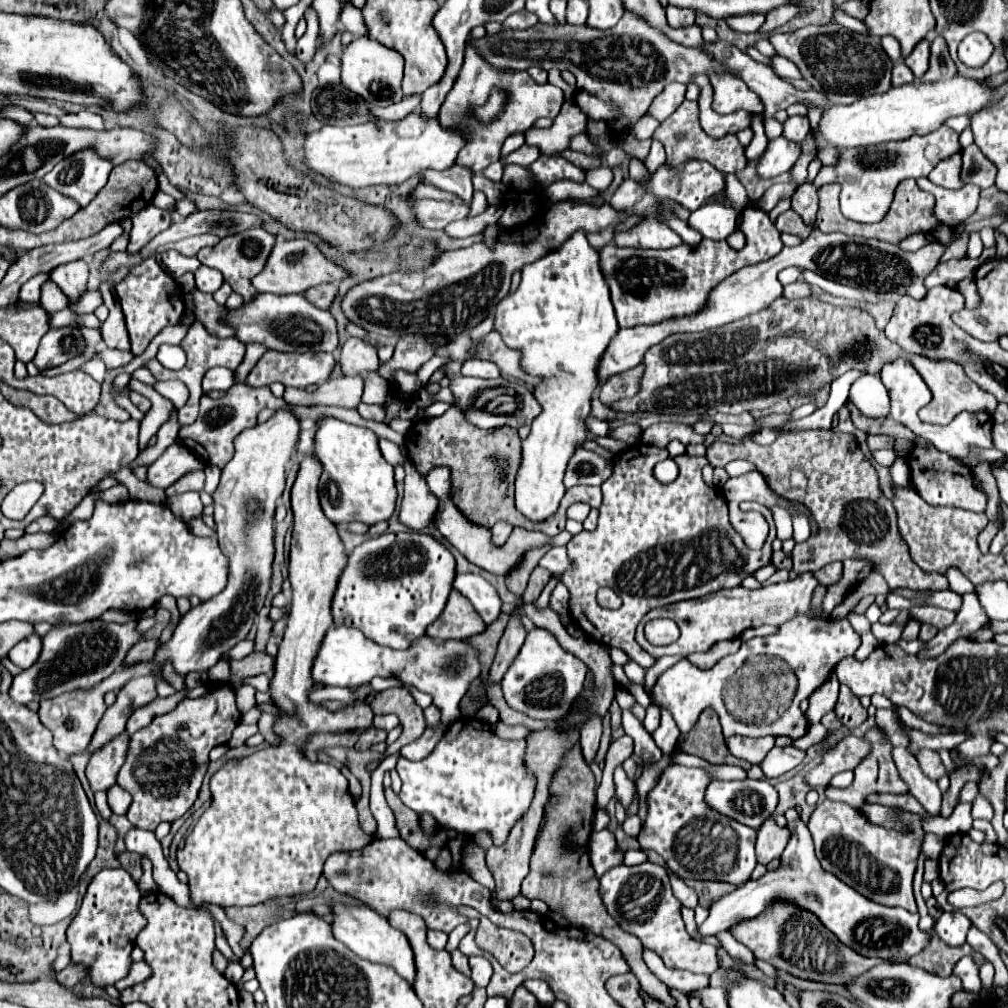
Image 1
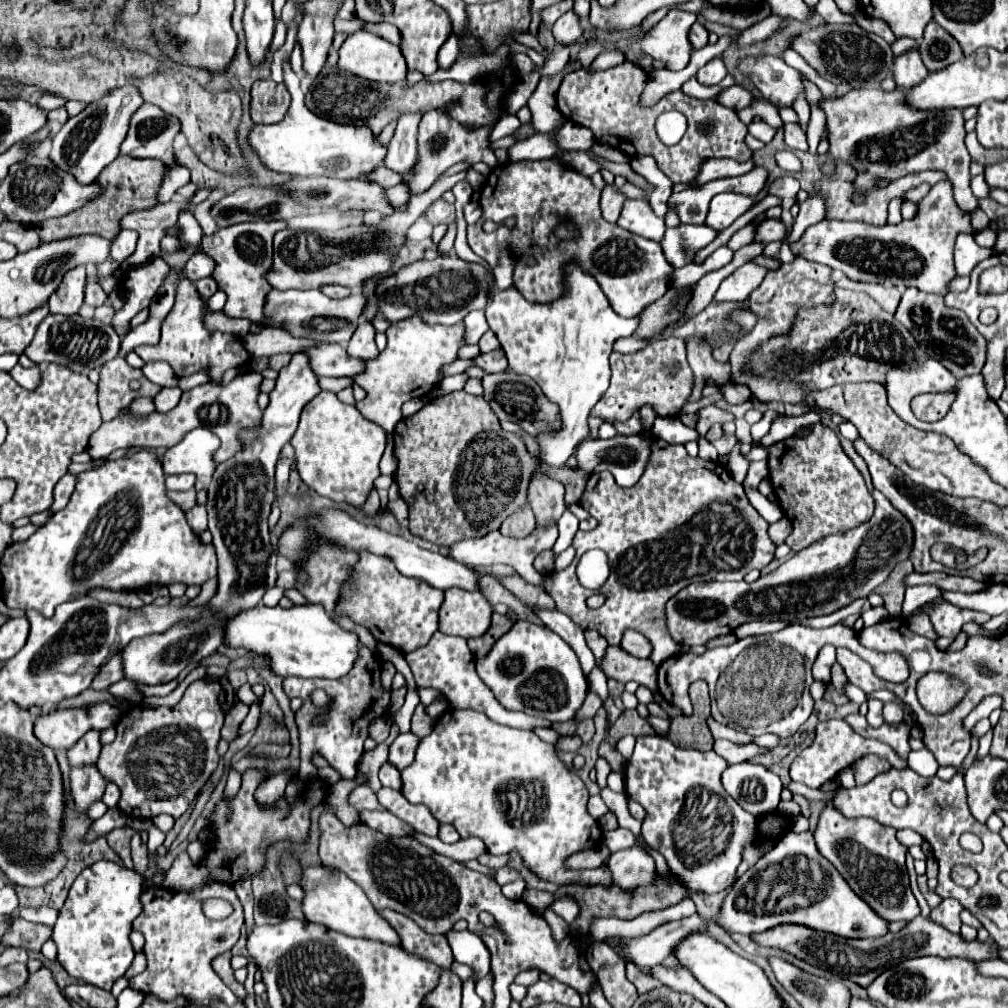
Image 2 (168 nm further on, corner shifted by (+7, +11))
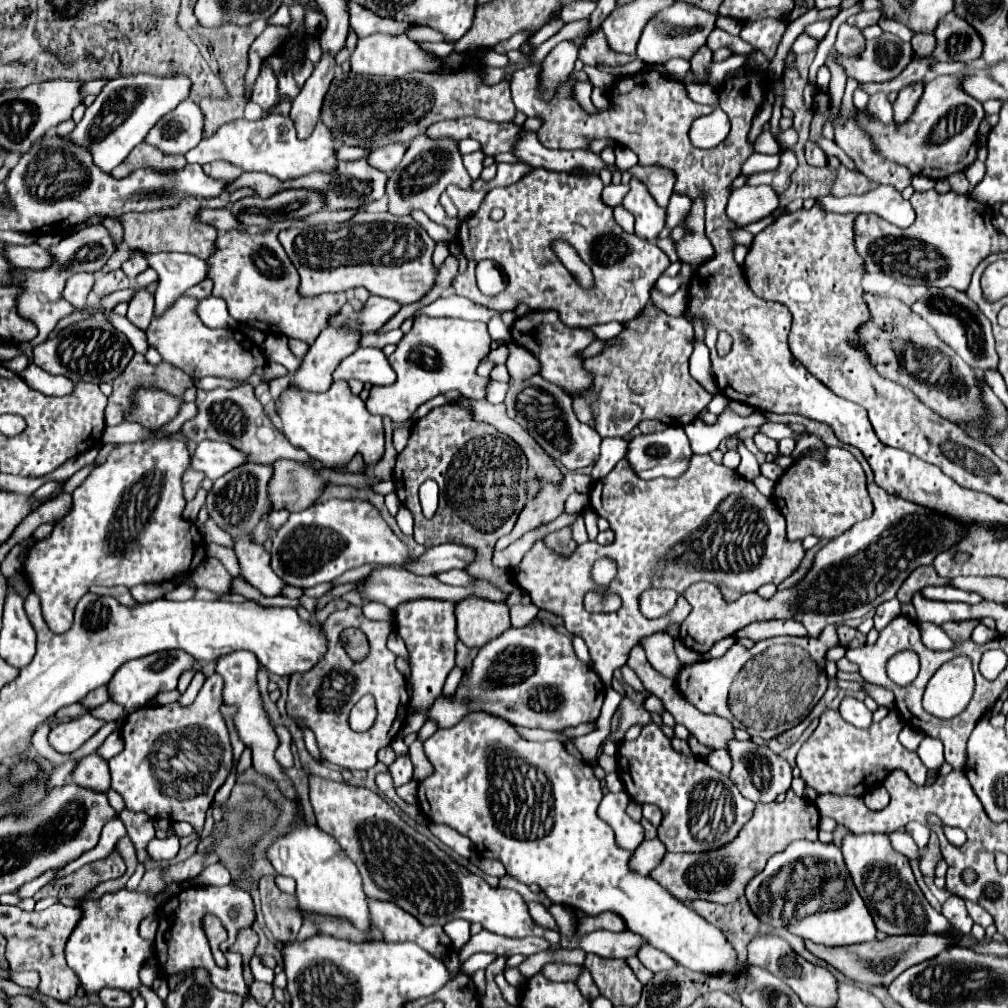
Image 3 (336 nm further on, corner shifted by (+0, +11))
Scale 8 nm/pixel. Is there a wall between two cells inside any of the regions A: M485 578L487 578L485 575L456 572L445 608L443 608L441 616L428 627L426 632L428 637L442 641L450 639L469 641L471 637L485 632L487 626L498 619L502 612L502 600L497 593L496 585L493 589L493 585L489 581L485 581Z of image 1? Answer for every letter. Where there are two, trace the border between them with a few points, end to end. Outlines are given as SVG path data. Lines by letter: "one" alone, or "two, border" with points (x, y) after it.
A: two, border (452, 589), (455, 588), (463, 595), (487, 625)

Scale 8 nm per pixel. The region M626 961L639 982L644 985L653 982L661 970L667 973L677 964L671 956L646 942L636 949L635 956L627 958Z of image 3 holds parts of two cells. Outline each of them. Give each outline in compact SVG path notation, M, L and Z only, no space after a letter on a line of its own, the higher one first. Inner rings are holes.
M644 942L643 945L640 945L640 948L636 949L636 955L641 964L656 975L659 975L661 970L665 970L663 973L669 972L677 964L671 959L671 956L659 951L651 943Z
M637 955L627 958L626 961L641 984L646 985L646 983L650 983L655 980L656 974L643 966L643 964L641 964L641 962L639 961Z

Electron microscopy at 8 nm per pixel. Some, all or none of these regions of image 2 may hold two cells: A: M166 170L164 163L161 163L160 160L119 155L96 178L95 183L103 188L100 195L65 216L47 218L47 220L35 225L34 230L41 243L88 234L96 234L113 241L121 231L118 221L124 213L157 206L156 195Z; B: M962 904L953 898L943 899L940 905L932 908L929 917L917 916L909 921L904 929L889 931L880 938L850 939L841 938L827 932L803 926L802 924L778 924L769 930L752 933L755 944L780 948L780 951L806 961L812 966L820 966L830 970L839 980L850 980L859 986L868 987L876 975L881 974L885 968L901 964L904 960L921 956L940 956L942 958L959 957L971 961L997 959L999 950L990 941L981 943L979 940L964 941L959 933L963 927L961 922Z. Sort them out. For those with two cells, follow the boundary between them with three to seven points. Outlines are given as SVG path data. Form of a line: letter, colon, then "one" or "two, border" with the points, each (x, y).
A: one
B: two, border (929, 916), (935, 923), (958, 934)

